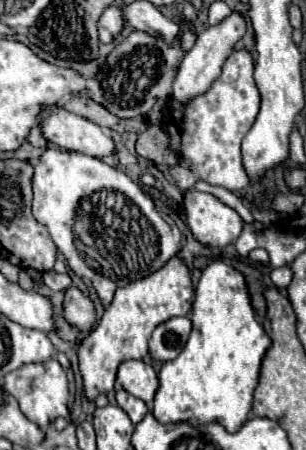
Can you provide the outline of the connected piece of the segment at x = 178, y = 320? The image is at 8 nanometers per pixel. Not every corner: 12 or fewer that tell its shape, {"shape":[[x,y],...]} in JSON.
{"shape":[[189,317],[161,323],[149,339],[151,357],[175,359],[189,339]]}

